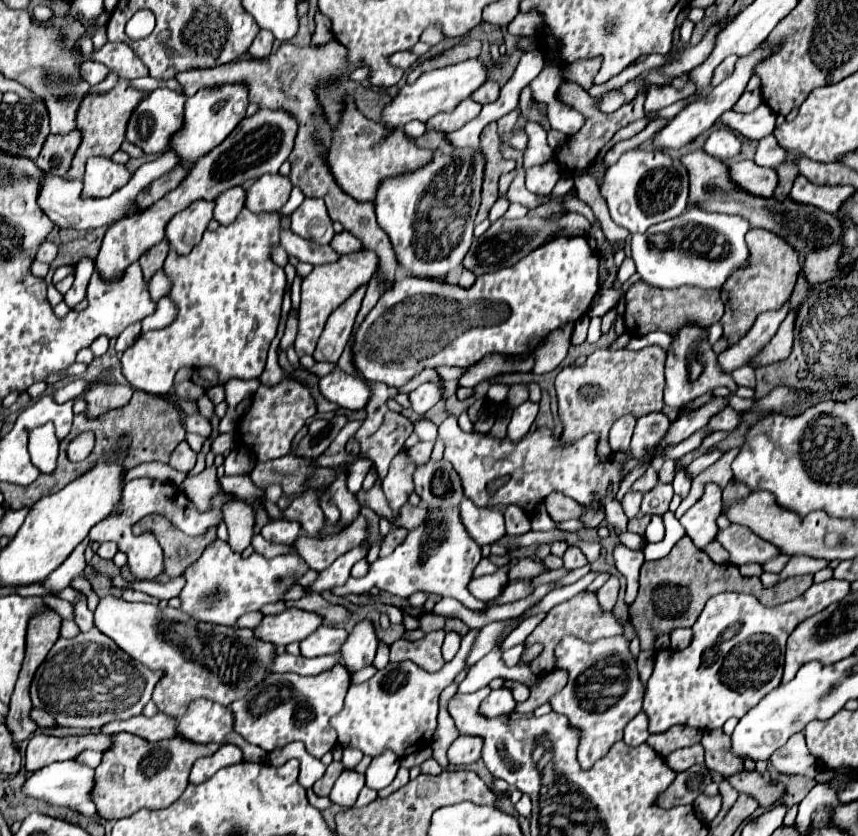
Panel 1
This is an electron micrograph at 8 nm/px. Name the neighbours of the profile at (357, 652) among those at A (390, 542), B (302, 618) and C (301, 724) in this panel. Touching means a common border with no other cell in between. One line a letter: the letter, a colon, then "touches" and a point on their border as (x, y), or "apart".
A: apart
B: apart
C: touches (346, 668)

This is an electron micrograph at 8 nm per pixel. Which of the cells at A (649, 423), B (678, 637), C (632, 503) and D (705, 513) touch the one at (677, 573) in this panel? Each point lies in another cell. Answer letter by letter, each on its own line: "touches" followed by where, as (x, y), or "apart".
A: apart
B: touches (679, 627)
C: apart
D: touches (693, 543)

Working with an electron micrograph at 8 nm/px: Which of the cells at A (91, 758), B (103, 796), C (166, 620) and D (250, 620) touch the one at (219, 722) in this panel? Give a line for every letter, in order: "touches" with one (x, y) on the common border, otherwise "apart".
A: apart
B: touches (198, 742)
C: touches (202, 698)
D: apart

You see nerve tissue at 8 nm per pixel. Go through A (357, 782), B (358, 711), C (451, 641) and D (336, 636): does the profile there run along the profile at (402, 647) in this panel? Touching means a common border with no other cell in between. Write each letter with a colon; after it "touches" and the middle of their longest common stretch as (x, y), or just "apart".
A: apart
B: touches (418, 665)
C: touches (441, 647)
D: apart

